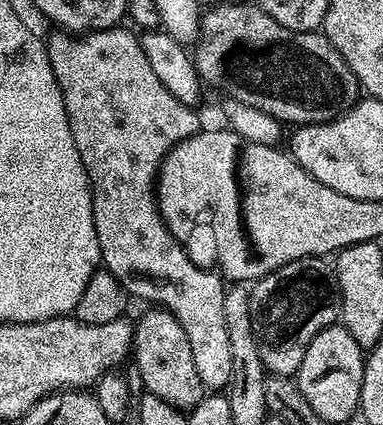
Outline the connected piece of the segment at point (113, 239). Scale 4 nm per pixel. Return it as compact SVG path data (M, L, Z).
M123 29L97 30L90 34L78 36L70 32L55 32L45 42L49 64L53 68L53 76L57 76L57 84L61 88L61 96L65 100L65 112L69 116L69 128L73 132L73 140L77 144L77 152L81 152L81 164L85 164L87 179L91 181L93 224L97 228L99 256L105 269L121 283L124 291L132 299L140 298L141 301L147 302L143 304L154 304L156 307L168 310L179 321L185 336L189 336L189 348L193 348L193 364L197 364L197 376L201 376L201 384L208 391L219 392L224 388L230 387L231 369L233 368L233 355L231 355L229 349L229 332L225 329L225 308L223 307L225 282L218 273L202 266L195 266L189 260L189 256L183 251L183 246L168 232L166 224L163 223L163 217L159 214L157 201L157 175L159 173L159 165L162 164L164 156L179 142L183 142L199 133L201 123L199 123L199 118L195 115L196 111L192 107L180 104L173 96L173 92L169 92L169 88L165 88L165 84L161 84L161 80L157 80L153 68L149 68L149 60L145 60L145 52L141 52L141 44L138 37L134 33L131 35L130 32L132 33L132 31L130 29L127 29L128 31Z

